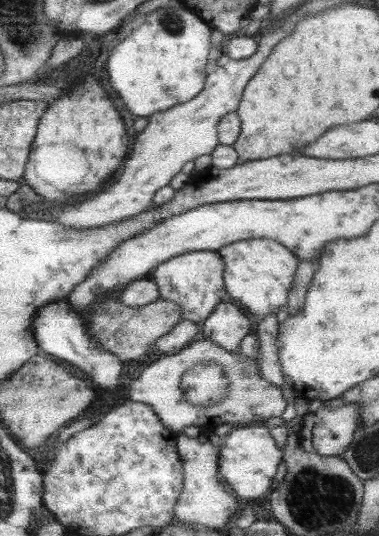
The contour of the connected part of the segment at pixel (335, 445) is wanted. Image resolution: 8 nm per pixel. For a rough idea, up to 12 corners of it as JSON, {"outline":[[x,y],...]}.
{"outline":[[358,405],[302,416],[300,446],[339,456],[357,430]]}

